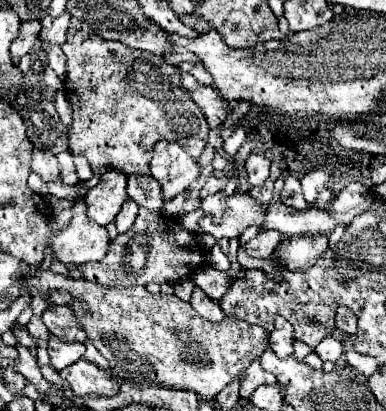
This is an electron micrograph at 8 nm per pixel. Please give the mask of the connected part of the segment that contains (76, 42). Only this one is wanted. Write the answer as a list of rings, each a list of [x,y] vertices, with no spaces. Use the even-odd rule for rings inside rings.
[[[75,17],[63,52],[67,56],[65,92],[73,104],[69,148],[73,154],[87,156],[93,174],[99,176],[107,164],[113,164],[127,174],[149,176],[153,146],[159,140],[181,144],[191,158],[201,156],[209,126],[203,112],[181,88],[179,68],[151,52],[101,40]]]

